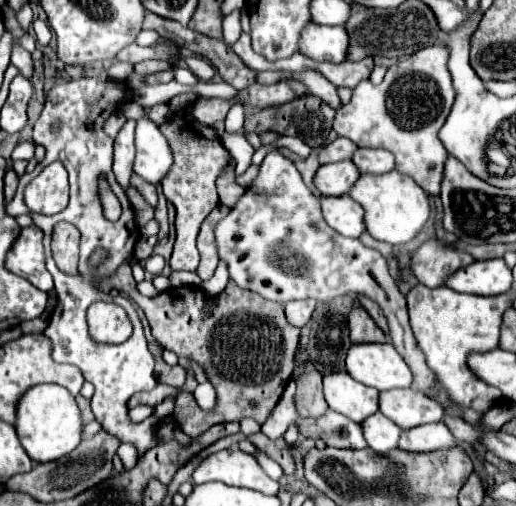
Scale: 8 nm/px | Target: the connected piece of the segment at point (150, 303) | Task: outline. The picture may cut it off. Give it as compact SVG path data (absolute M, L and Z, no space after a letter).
M130 257L122 263L116 275L102 281L100 287L104 291L122 289L128 297L132 297L144 311L154 339L178 357L188 357L200 363L218 393L218 405L210 413L202 411L190 393L178 395L174 413L176 419L182 421L182 431L190 437L200 437L212 425L242 421L244 417L252 417L262 425L290 381L292 359L300 337L300 329L286 321L284 307L280 303L266 301L258 293L238 289L234 281L230 281L220 293L220 303L212 315L202 313L206 297L198 287L174 287L150 299L140 295L136 289L136 281L130 275L132 261L134 259Z

